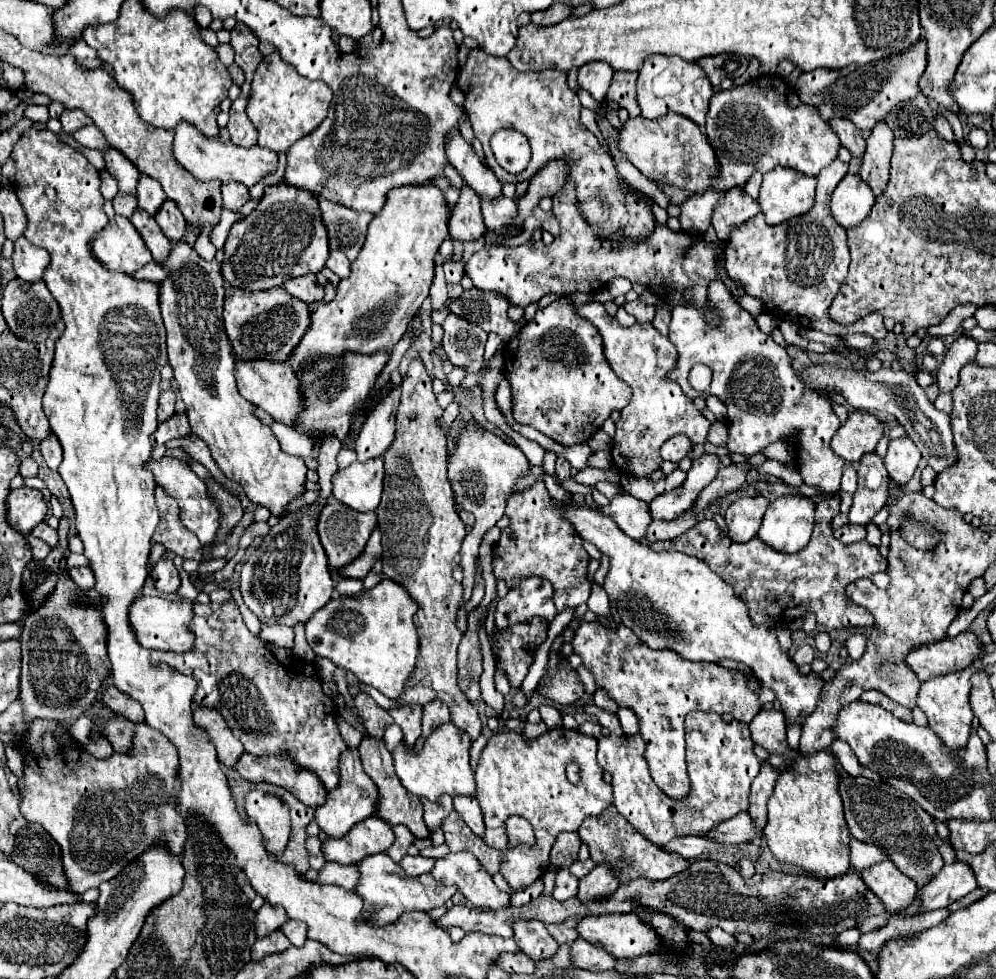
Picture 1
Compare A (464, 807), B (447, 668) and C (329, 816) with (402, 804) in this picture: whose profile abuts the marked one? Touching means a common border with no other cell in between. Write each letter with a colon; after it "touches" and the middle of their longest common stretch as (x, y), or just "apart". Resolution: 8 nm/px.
A: apart
B: apart
C: touches (370, 779)

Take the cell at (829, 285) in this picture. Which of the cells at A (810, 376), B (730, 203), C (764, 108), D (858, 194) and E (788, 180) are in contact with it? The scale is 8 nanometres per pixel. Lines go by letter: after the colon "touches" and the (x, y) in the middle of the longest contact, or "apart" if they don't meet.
A: apart
B: touches (741, 224)
C: touches (826, 166)
D: touches (829, 204)
E: touches (794, 216)

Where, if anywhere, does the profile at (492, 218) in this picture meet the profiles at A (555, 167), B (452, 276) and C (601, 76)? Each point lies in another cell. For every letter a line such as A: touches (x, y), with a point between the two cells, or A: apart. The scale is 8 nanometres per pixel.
A: touches (516, 207)
B: apart
C: apart

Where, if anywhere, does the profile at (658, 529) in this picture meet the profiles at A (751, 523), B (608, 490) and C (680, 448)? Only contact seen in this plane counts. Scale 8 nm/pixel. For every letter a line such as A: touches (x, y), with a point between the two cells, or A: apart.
A: apart
B: apart
C: apart

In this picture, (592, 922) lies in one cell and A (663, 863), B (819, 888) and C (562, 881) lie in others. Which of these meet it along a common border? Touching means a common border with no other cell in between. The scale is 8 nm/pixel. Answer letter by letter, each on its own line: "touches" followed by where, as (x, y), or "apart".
A: apart
B: touches (604, 914)
C: apart

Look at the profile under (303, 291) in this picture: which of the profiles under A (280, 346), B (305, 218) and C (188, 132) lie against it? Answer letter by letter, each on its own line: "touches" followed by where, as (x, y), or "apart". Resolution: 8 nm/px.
A: touches (294, 296)
B: touches (298, 276)
C: apart

